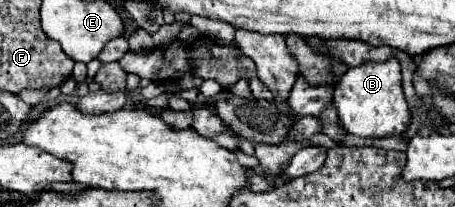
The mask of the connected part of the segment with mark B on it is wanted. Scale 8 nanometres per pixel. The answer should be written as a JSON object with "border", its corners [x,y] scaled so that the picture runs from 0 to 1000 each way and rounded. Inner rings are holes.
{"border":[[[862,271],[844,300],[796,300],[791,319],[765,329],[765,348],[743,386],[734,435],[734,512],[743,531],[747,599],[760,638],[800,667],[844,667],[884,647],[897,618],[897,502],[884,454],[884,367],[879,367],[879,300]]]}

